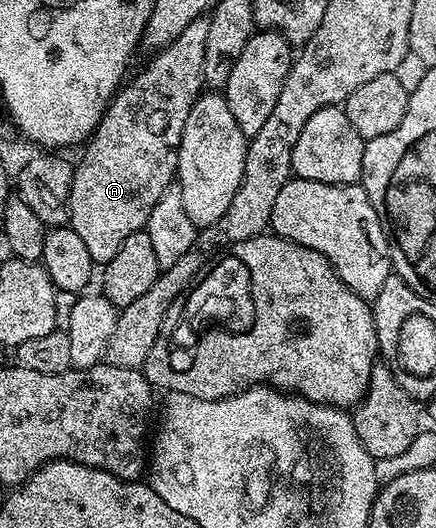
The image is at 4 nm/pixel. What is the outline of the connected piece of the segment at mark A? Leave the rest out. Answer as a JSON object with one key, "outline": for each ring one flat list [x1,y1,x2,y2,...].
{"outline":[[208,17,196,18,191,20,191,24,187,24,187,28,183,28,183,32,179,32,179,36,175,36,175,40,169,46,160,47,156,51,157,54,137,75,130,77,113,95,113,101,110,102,105,115,102,116,97,129,93,131,88,139,85,151,81,154,81,159,76,159,73,167,73,179,71,180,71,192,69,193,69,221,68,225,73,228,76,235,83,240,91,260,95,264,104,264,111,260,111,256,115,256,115,252,119,252,119,248,123,248,123,240,127,240,127,236,131,236,135,232,144,230,145,225,149,223,151,216,151,208,155,208,155,204,159,204,159,196,163,196,163,192,168,186,174,185,175,175,177,172,177,149,181,147,181,137,183,136,183,128,187,124,187,116,189,109,196,104,198,98,203,93,203,50,207,44,207,30,209,28]]}

